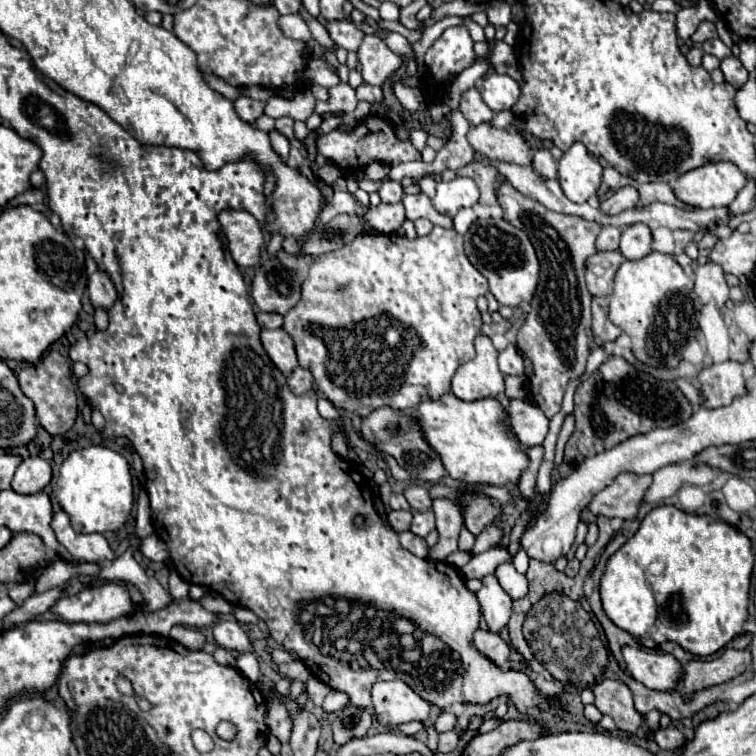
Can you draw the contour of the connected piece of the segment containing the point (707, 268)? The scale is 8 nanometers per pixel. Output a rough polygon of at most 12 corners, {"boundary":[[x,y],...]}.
{"boundary":[[712,261],[698,265],[696,295],[724,307],[728,285]]}

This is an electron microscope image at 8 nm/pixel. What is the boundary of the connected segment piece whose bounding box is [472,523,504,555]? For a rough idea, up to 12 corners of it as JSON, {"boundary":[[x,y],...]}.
{"boundary":[[490,523],[472,547],[472,553],[484,553],[502,543],[504,531]]}

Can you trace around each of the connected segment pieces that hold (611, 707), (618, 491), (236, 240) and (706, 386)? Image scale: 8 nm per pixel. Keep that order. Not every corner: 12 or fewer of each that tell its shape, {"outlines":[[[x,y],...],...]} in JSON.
{"outlines":[[[622,681],[594,685],[596,707],[618,729],[636,733],[642,715]],[[620,473],[590,503],[606,517],[636,519],[652,475]],[[226,209],[218,221],[240,267],[254,267],[264,247],[262,223]],[[712,363],[696,373],[702,407],[746,393],[742,365]]]}

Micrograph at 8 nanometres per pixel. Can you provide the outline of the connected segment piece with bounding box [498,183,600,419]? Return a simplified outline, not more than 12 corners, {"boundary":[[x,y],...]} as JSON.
{"boundary":[[510,183],[504,219],[540,261],[516,345],[552,419],[594,349],[584,263],[600,223]]}

